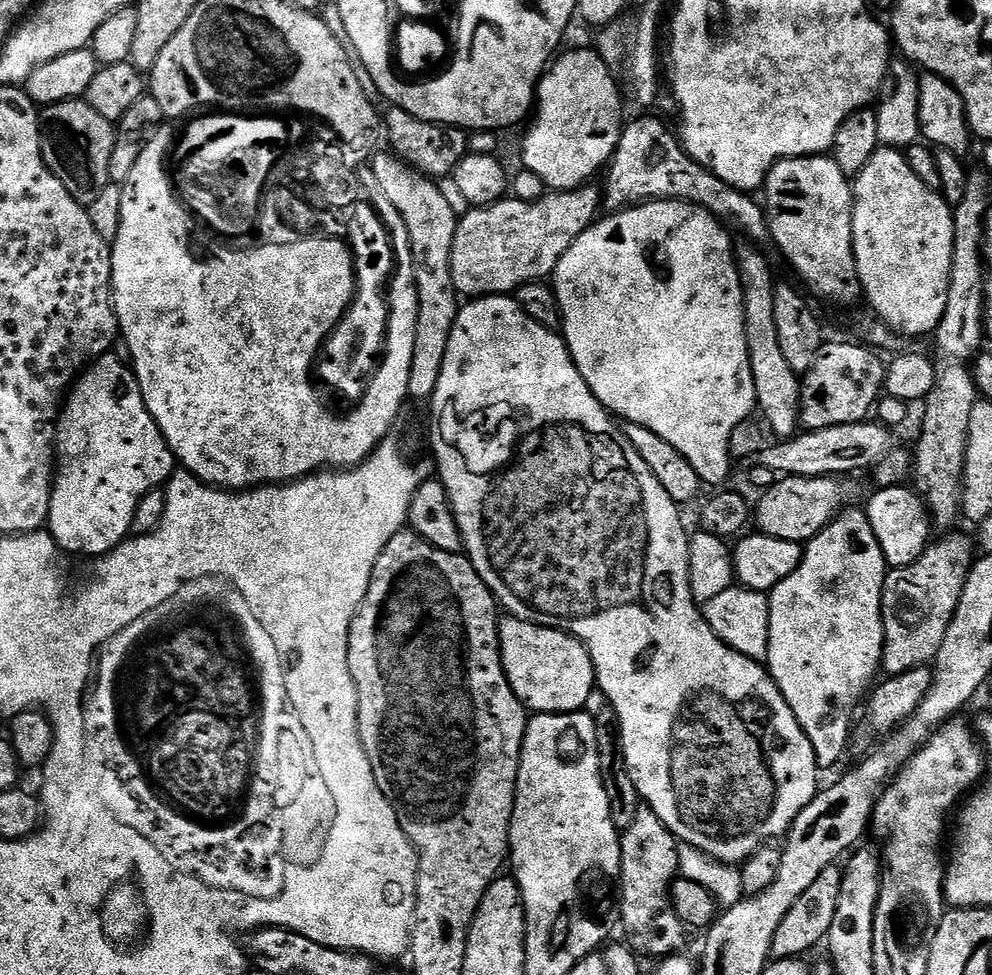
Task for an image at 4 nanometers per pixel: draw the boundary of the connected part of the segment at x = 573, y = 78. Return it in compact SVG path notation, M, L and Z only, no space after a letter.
M591 47L588 48L576 48L573 52L561 51L559 55L551 61L550 67L545 71L544 75L540 77L540 83L536 90L536 98L534 101L534 120L536 116L536 122L529 128L528 134L524 138L524 149L521 150L520 156L523 167L530 169L534 174L538 174L538 178L542 178L545 189L555 190L557 192L569 192L575 188L582 188L585 184L595 181L596 175L603 173L607 169L613 154L616 152L616 147L620 141L620 133L622 131L622 125L625 123L626 115L620 109L620 94L622 95L621 85L616 85L616 80L612 77L614 74L613 69L608 66L606 61L599 55L596 50Z

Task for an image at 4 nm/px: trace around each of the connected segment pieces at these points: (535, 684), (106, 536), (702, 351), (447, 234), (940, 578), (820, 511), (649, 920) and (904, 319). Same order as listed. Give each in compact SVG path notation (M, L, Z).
M508 616L500 620L500 657L506 670L506 678L524 707L536 714L546 712L579 712L587 709L590 694L597 687L592 659L581 640L558 628L547 628Z
M113 354L97 356L84 369L82 375L73 383L70 391L67 393L66 403L62 408L62 415L56 425L54 483L46 528L47 531L52 533L52 537L55 538L57 549L61 553L73 552L76 556L92 556L91 558L99 558L107 554L107 552L112 552L122 541L129 539L132 523L134 522L134 514L138 510L138 502L142 502L144 495L152 491L152 489L167 485L168 481L172 479L172 473L177 471L177 468L178 461L172 454L172 447L166 442L166 438L160 432L160 428L154 422L154 418L142 398L142 390L140 389L140 383L135 372L132 371L129 365L119 361Z
M649 200L647 204L638 204L635 208L625 208L623 212L597 219L589 231L583 232L572 243L570 250L562 254L554 273L554 291L560 307L564 343L568 345L572 361L578 366L578 374L582 374L586 386L590 386L594 398L598 398L613 417L629 424L646 426L654 430L658 438L666 438L666 442L670 442L670 446L674 446L690 466L694 466L700 481L705 485L722 484L718 486L727 485L724 483L728 480L728 471L734 467L732 455L728 453L730 434L734 434L734 426L738 426L738 422L749 419L748 408L757 407L750 350L746 346L742 282L736 269L734 243L727 230L717 217L696 204L687 204L685 200Z
M377 151L370 161L371 168L372 176L376 179L375 187L386 194L394 210L400 212L399 223L410 238L412 269L418 294L418 306L414 309L418 314L418 326L414 338L414 362L410 362L408 394L413 401L427 401L438 386L438 374L442 374L442 362L446 358L446 346L450 346L456 313L462 307L454 278L450 274L450 254L458 218L454 210L450 210L450 202L446 202L439 183L433 177L424 176L410 167L391 151Z
M948 534L945 540L929 543L918 562L905 568L893 568L884 578L884 649L880 667L889 677L931 665L942 646L942 638L946 638L946 630L958 610L958 602L966 586L968 569L974 563L973 537L971 540L968 536L952 535L956 534Z
M786 476L777 479L776 484L759 493L760 501L754 504L754 524L763 535L770 538L782 538L801 546L814 539L834 517L839 516L845 507L843 479L834 476Z
M641 806L634 822L630 822L628 828L623 829L620 838L620 879L618 881L618 920L624 924L624 936L629 948L633 952L644 956L656 956L663 958L679 953L684 944L686 929L684 923L678 918L678 914L672 909L672 881L677 879L682 859L681 845L678 843L672 831L654 814L654 810L647 806Z
M877 148L876 153L866 162L866 166L854 177L854 199L852 202L852 245L854 246L854 258L856 269L862 289L863 299L868 299L868 304L877 312L879 319L887 324L893 332L908 336L924 336L935 333L936 328L942 322L942 314L946 310L946 298L948 297L948 283L950 282L950 270L952 269L952 255L954 254L954 218L952 217L953 205L944 201L943 195L937 189L926 186L914 170L910 170L910 162L907 155L899 148Z

